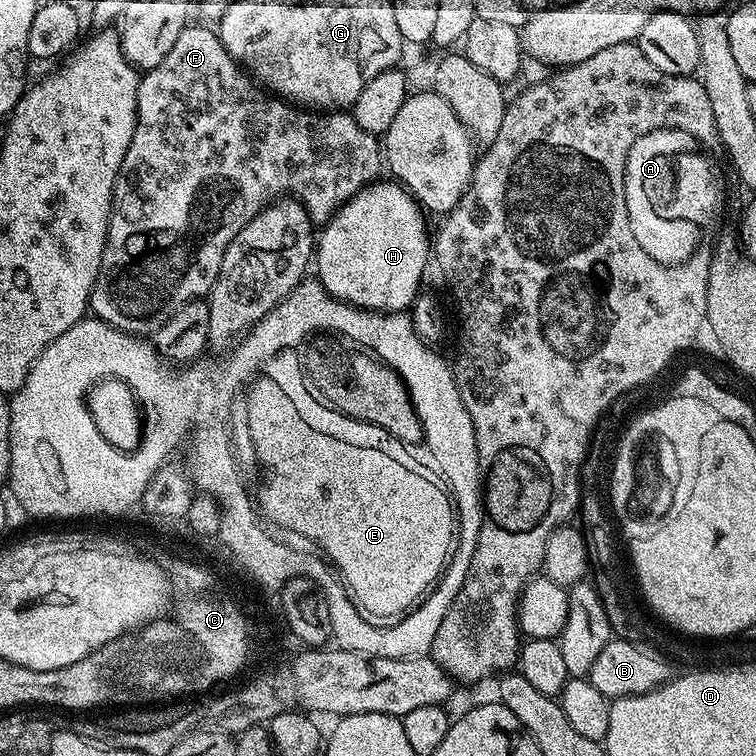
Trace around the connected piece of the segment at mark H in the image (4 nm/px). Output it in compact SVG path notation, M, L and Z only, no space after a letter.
M383 180L350 197L319 229L314 272L316 268L320 284L344 304L370 312L406 312L421 295L420 283L428 264L430 268L430 232L428 236L425 213L404 185Z

